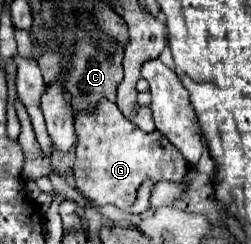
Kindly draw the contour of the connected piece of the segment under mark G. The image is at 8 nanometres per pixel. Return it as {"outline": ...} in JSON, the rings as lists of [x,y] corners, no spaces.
{"outline":[[[100,100],[100,108],[96,116],[80,114],[74,118],[78,146],[76,146],[76,160],[74,160],[73,176],[76,189],[83,197],[100,203],[113,204],[120,209],[128,208],[136,200],[136,190],[142,186],[146,178],[160,182],[160,180],[182,180],[188,172],[188,162],[160,132],[146,134],[136,128],[130,120],[122,116],[118,106],[108,100]]]}

